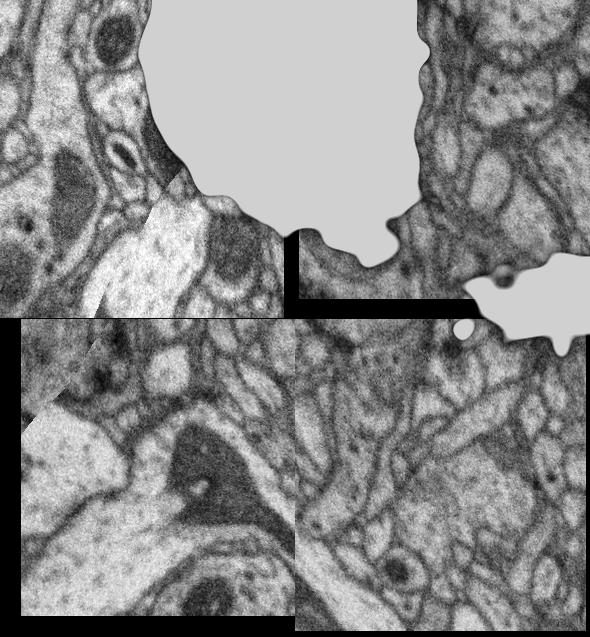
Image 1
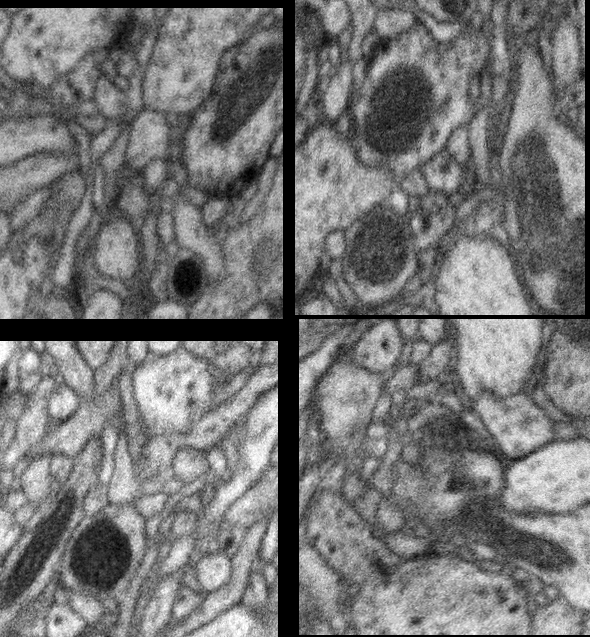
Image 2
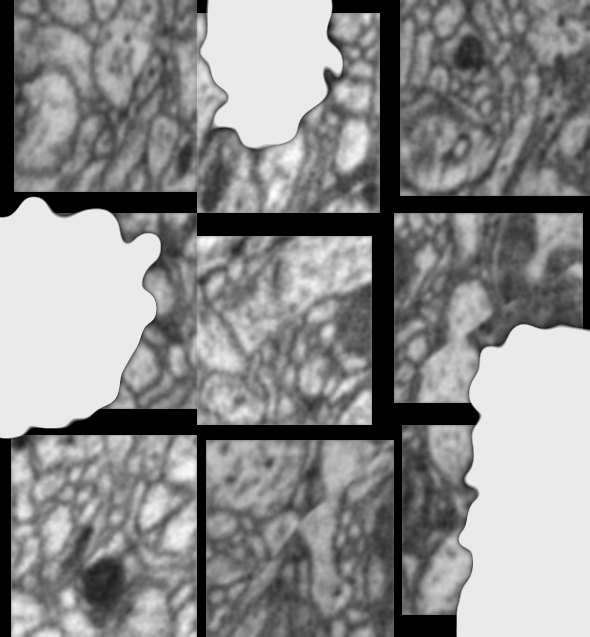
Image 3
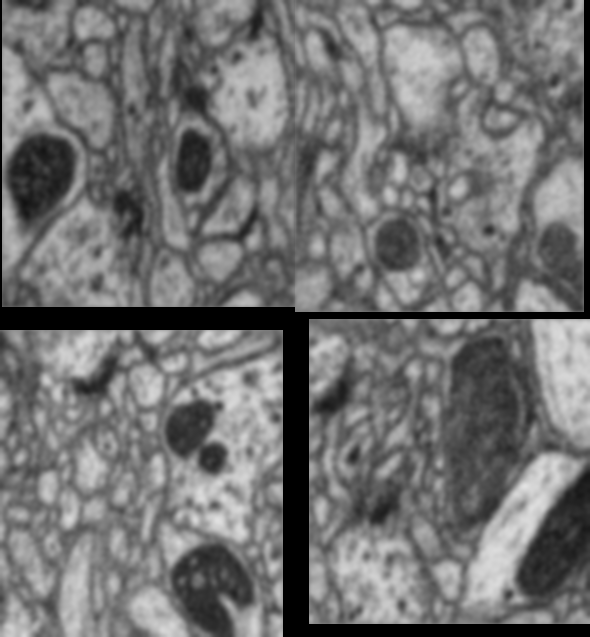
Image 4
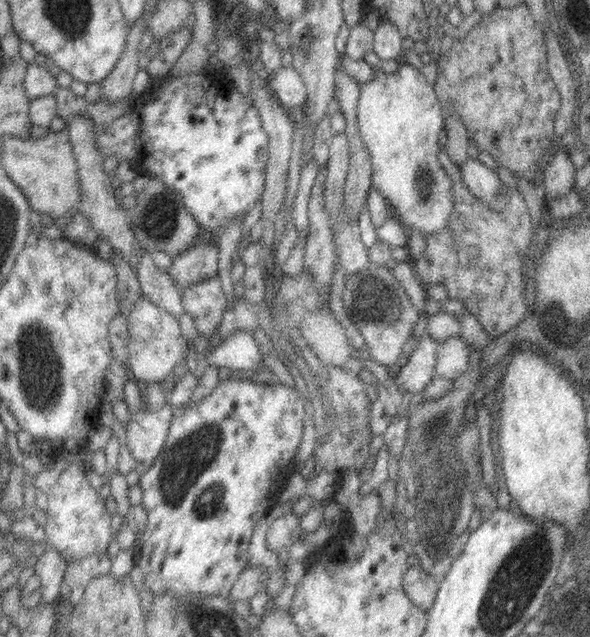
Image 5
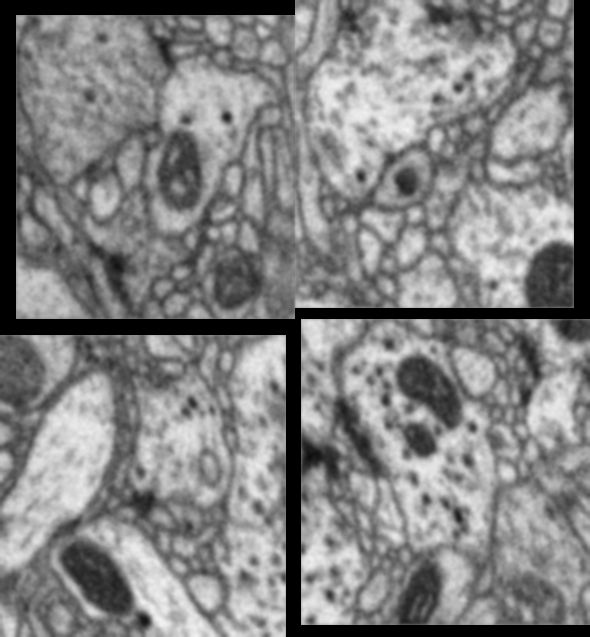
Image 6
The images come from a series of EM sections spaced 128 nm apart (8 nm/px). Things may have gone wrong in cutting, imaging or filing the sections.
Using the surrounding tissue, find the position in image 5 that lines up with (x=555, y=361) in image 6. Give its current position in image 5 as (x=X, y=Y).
(x=69, y=454)

